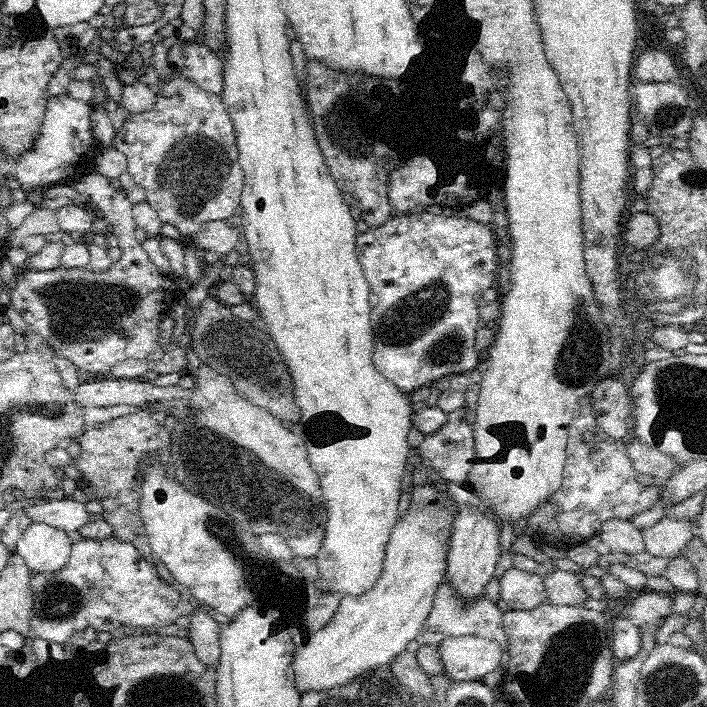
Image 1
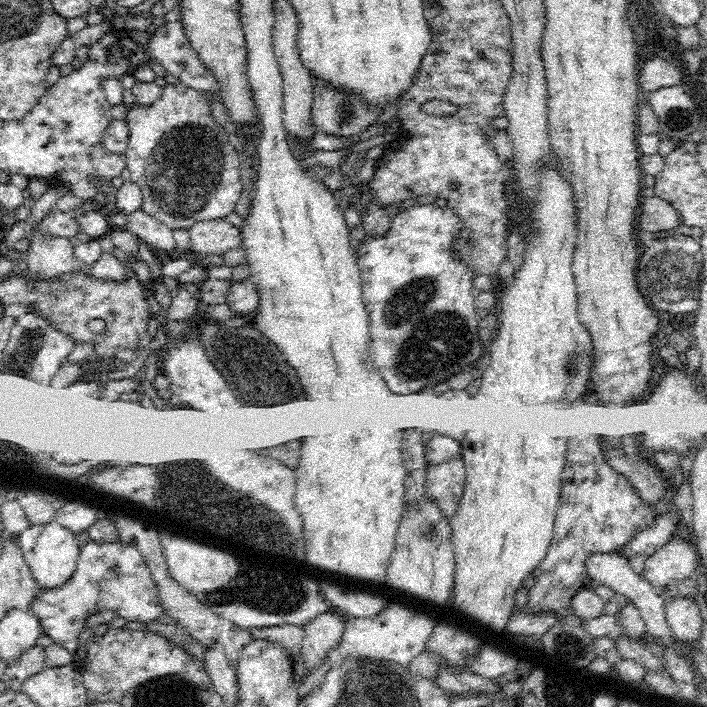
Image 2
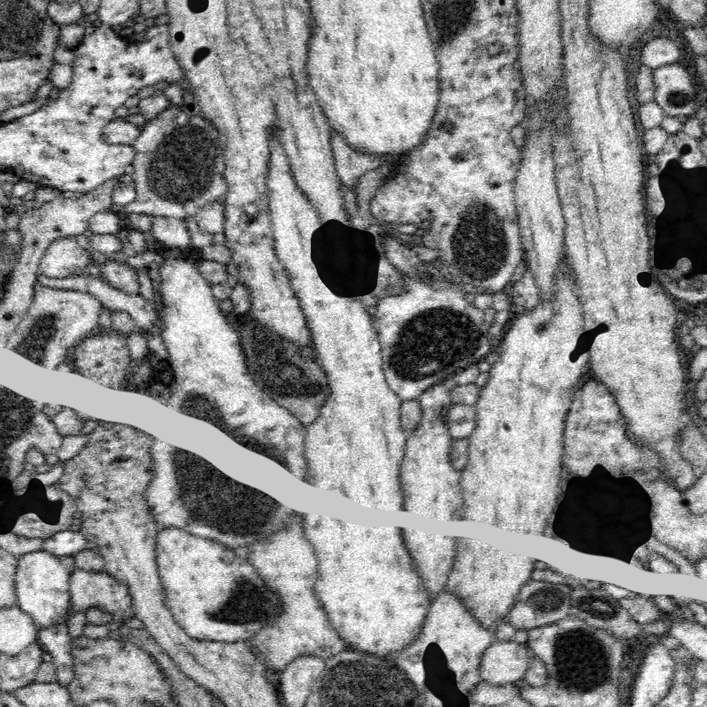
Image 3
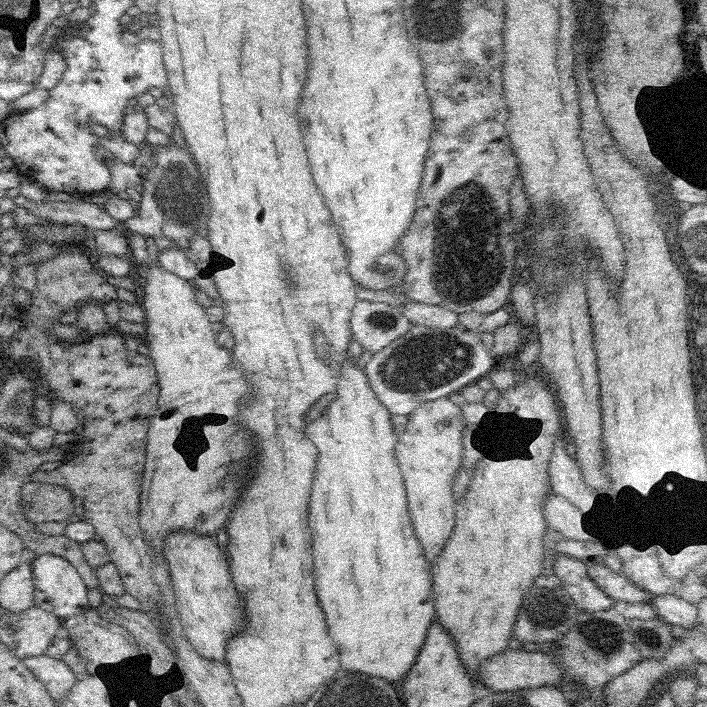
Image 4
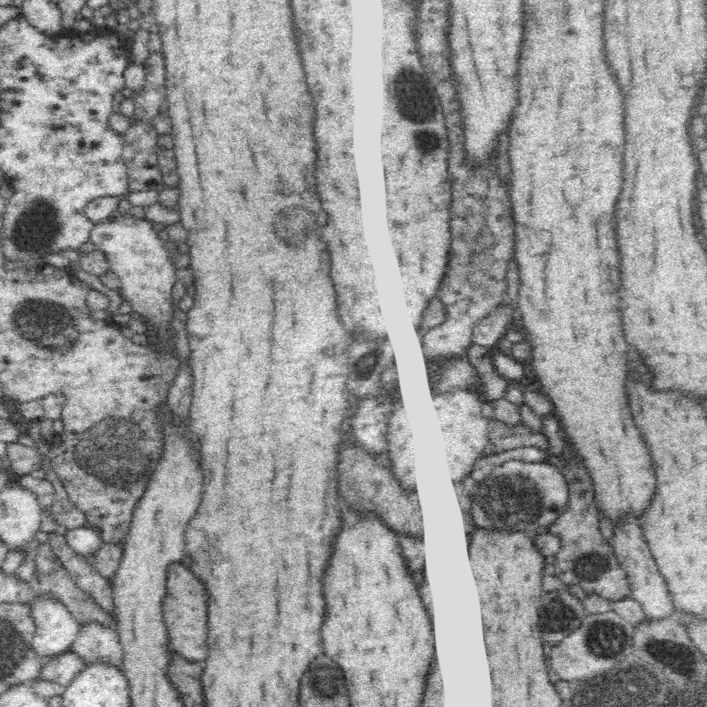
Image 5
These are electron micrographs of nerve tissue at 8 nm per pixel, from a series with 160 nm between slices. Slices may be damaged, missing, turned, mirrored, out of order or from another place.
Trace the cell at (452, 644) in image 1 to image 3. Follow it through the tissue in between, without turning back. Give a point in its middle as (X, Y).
(505, 663)

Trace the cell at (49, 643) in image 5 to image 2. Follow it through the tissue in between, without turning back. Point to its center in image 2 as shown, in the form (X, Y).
(53, 554)

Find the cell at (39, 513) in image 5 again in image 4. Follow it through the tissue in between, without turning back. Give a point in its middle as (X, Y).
(16, 591)

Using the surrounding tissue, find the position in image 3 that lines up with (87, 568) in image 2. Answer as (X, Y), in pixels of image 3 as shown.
(77, 582)

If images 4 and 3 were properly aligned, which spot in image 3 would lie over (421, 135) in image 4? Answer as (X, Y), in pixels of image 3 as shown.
(436, 129)

